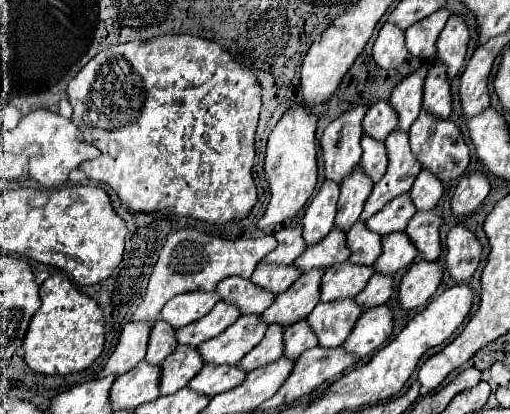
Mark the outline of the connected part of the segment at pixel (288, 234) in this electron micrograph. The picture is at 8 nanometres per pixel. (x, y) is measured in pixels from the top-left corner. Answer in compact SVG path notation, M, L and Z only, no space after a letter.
M300 225L298 227L284 227L280 231L274 233L278 245L276 249L266 255L266 263L278 263L278 265L290 265L296 257L300 257L306 249L306 243L302 239L302 229Z

